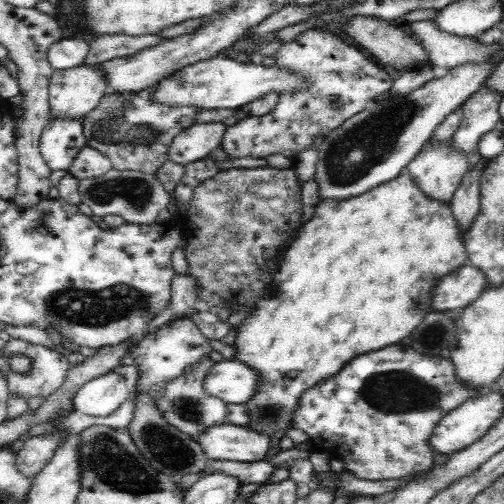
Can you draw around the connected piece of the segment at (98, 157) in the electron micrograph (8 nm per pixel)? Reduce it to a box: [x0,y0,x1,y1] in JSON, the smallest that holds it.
[68,146,112,180]

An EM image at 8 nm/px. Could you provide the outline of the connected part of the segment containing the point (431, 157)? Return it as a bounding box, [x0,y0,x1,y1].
[407,142,468,203]

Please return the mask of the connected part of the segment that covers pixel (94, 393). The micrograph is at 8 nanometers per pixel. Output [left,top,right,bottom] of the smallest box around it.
[72,371,131,416]

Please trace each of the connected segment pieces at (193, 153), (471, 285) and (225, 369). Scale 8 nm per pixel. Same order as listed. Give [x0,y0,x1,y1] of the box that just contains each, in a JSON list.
[[167,123,226,164],[432,262,486,311],[203,359,258,404]]

